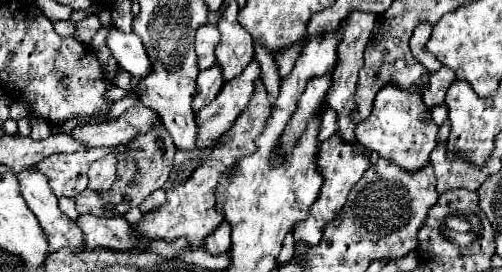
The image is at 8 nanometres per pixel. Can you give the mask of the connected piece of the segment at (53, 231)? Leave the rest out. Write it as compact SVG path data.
M29 168L17 174L17 180L23 200L49 238L49 250L55 252L65 246L81 246L83 234L75 222L57 208L57 196L49 190L47 178L37 168Z

